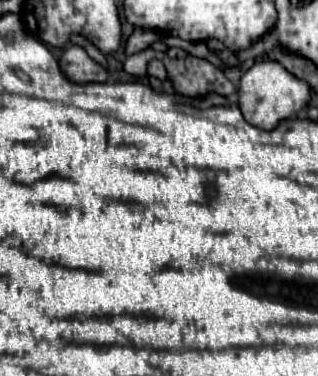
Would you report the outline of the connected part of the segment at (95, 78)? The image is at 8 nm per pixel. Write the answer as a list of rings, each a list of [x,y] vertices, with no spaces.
[[[70,46],[60,56],[60,70],[62,74],[76,82],[76,84],[90,84],[90,82],[106,82],[106,70],[96,64],[80,46]]]

